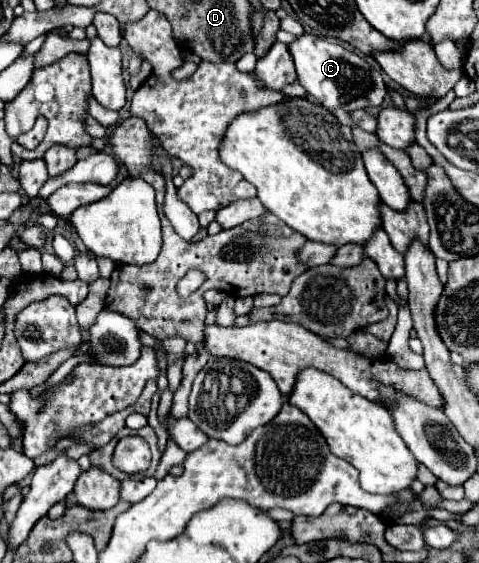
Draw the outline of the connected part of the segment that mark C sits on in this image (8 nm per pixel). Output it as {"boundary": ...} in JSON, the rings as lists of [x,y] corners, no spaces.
{"boundary":[[[302,34],[296,42],[290,44],[290,54],[296,64],[296,74],[300,84],[308,90],[310,96],[322,102],[326,108],[342,108],[354,112],[360,108],[378,108],[386,98],[386,84],[382,74],[372,70],[366,60],[346,50],[340,42],[318,38],[314,34]]]}

